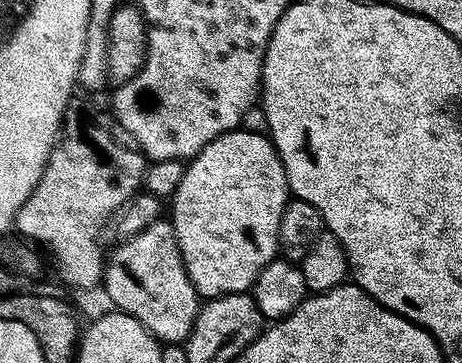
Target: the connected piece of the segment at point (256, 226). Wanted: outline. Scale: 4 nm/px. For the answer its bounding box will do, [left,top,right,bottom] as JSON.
[171,132,290,297]

